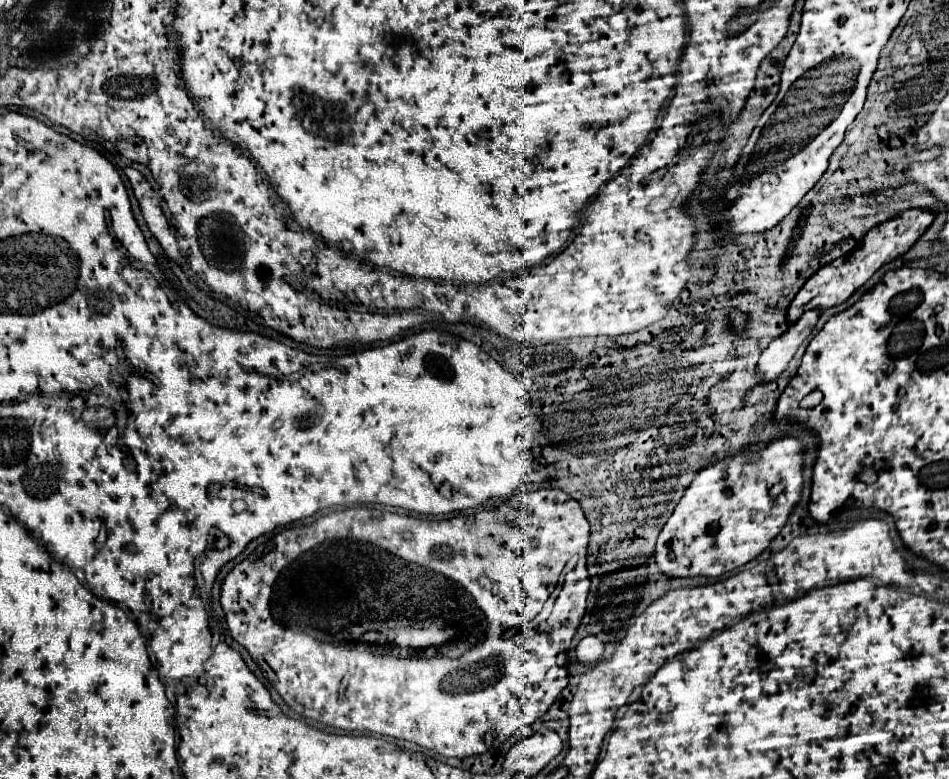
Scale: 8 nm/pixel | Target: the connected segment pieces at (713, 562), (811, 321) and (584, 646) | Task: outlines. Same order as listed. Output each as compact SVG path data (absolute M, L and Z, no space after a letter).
M781 439L751 459L737 455L701 469L657 537L653 557L661 573L667 577L719 577L765 551L785 525L793 505L799 501L803 485L801 453L803 445L797 439Z
M809 311L807 315L803 315L783 335L773 339L769 343L769 347L761 353L761 359L757 363L757 375L761 375L763 383L771 383L785 371L787 363L791 361L791 357L795 355L799 345L805 341L805 337L815 327L819 313L821 311Z
M587 635L575 647L575 657L579 665L593 665L603 659L603 651L605 651L603 641L599 641L595 635Z

